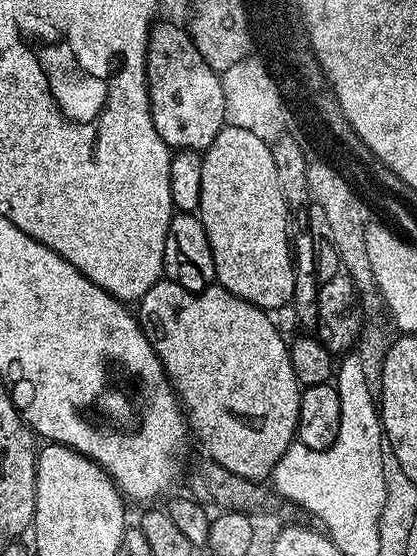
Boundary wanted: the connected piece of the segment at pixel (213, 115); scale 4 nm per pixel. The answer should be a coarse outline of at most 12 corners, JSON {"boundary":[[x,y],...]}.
{"boundary":[[155,22],[152,125],[204,152],[227,126],[224,89],[189,30]]}

